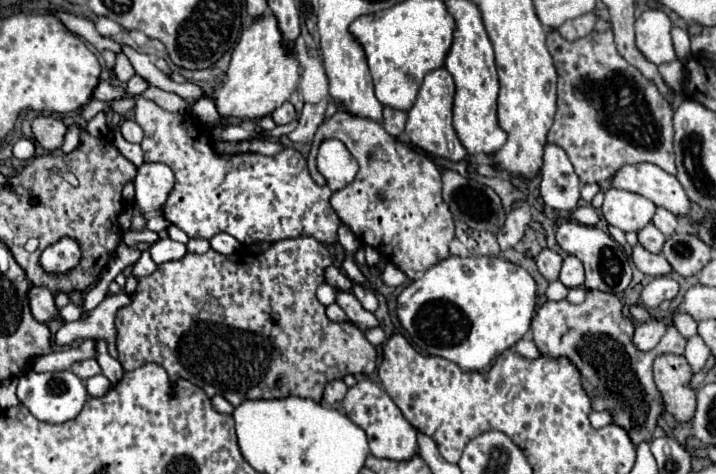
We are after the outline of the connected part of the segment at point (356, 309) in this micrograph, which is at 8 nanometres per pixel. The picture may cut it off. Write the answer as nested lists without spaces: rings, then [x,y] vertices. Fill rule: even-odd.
[[[336,290],[336,304],[342,306],[342,310],[348,314],[350,322],[354,322],[360,330],[378,326],[376,316],[374,316],[372,312],[366,312],[366,310],[362,308],[362,304],[356,300],[356,296],[352,296],[350,292],[346,292],[346,290]]]

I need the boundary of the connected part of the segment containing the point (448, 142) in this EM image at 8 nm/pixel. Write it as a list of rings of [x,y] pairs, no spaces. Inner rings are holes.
[[[446,68],[432,70],[424,78],[424,82],[418,90],[416,104],[408,112],[406,136],[414,146],[422,148],[426,154],[440,156],[440,158],[446,158],[446,160],[452,160],[452,162],[460,162],[468,156],[468,152],[462,146],[462,142],[456,136],[454,126],[452,126],[452,102],[454,102],[454,80],[452,80],[452,76],[448,74]]]

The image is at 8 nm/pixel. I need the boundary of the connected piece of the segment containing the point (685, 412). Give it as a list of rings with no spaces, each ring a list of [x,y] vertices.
[[[662,354],[654,360],[654,380],[664,396],[666,412],[676,420],[690,420],[696,410],[696,392],[686,384],[692,378],[690,366],[684,356]]]

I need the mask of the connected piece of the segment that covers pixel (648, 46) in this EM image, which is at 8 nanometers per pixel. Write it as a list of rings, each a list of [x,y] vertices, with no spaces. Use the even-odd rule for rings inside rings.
[[[646,10],[636,20],[636,48],[656,66],[678,60],[670,38],[670,18],[662,10]]]

